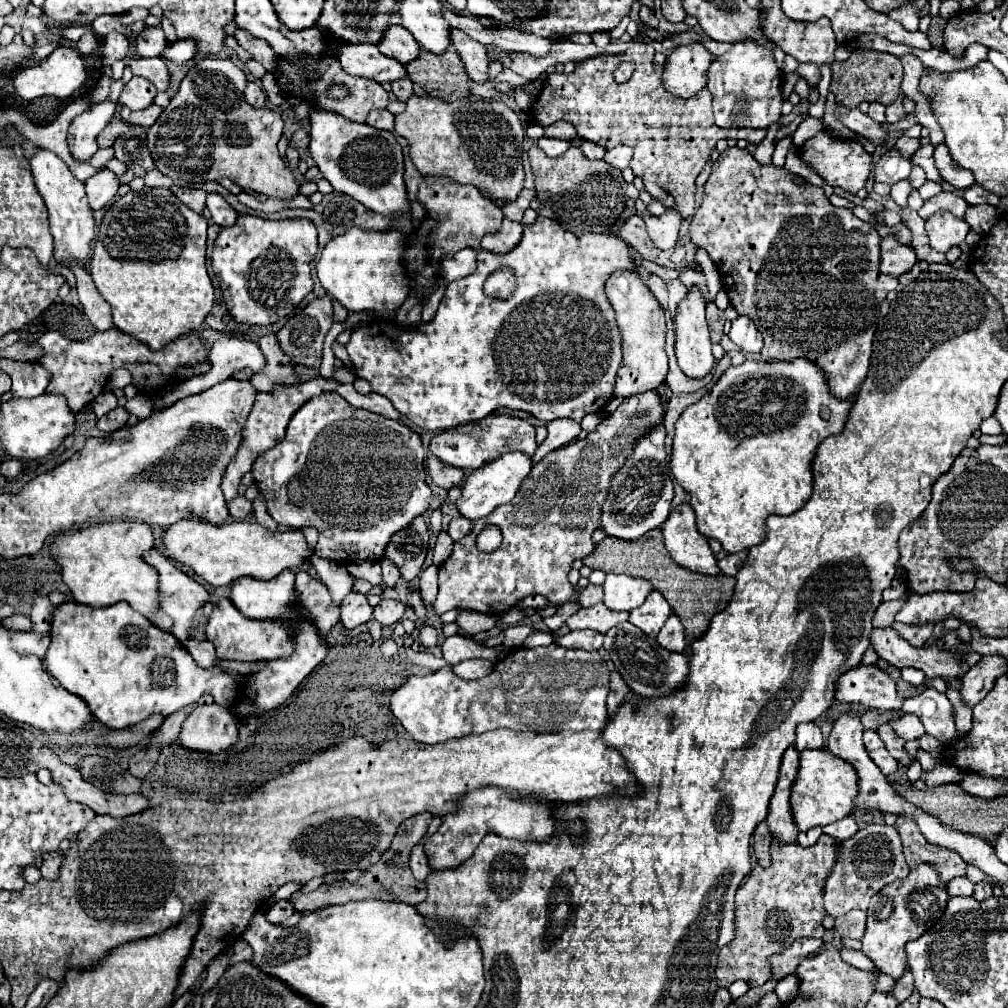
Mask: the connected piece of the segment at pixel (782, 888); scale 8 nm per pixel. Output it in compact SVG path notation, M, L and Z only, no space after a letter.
M821 836L819 842L811 848L803 848L799 844L771 844L771 866L761 868L759 864L753 872L745 878L745 884L735 894L735 938L719 952L719 966L717 966L717 984L719 988L729 988L735 980L745 980L751 988L763 986L771 972L767 966L767 958L775 952L785 950L797 938L821 938L823 926L821 920L825 918L823 910L823 886L825 880L837 860L837 842L831 836Z

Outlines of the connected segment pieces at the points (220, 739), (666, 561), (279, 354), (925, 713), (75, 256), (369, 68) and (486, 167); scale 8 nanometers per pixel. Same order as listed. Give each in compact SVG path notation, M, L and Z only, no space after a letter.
M197 706L181 726L179 744L187 750L219 754L237 744L237 724L239 722L225 706Z
M659 528L649 530L643 538L635 542L607 538L589 556L583 558L583 564L589 566L591 570L603 570L605 574L607 572L627 574L627 576L643 578L651 582L653 590L665 596L665 600L671 604L673 614L679 616L681 624L685 626L685 636L687 636L685 654L689 654L689 644L693 644L697 636L703 636L707 632L711 618L729 604L729 598L733 596L733 586L735 586L735 578L731 576L725 576L725 574L723 576L701 576L697 572L689 572L677 566L673 558L669 556L669 552L665 550L663 534Z
M269 334L269 336L261 336L257 340L259 350L265 356L265 368L255 374L251 378L251 384L259 390L259 392L273 392L273 386L283 384L283 386L297 386L301 384L299 376L295 376L293 368L289 368L289 356L283 354L283 350L277 344L277 336Z
M927 686L921 694L905 698L901 710L905 714L915 714L923 723L925 732L935 736L941 744L949 744L959 736L953 722L953 708L945 694L939 694L933 686Z
M39 150L29 162L31 162L35 186L49 208L49 224L55 246L53 260L67 268L71 268L73 262L77 262L81 268L87 268L87 262L91 260L91 242L95 238L95 220L93 220L93 210L87 204L83 182L79 182L71 174L67 164L51 150Z
M345 44L345 48L337 52L337 60L351 76L363 76L377 82L393 82L407 74L397 60L381 56L371 44Z
M411 96L405 102L405 112L395 116L395 132L409 142L409 156L423 176L445 176L459 184L473 184L487 188L495 200L513 202L523 190L523 140L525 128L519 116L499 100L483 100L479 96L459 98L455 102L443 102L433 96Z

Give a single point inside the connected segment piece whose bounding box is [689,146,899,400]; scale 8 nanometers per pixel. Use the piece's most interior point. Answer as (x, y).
(807, 273)

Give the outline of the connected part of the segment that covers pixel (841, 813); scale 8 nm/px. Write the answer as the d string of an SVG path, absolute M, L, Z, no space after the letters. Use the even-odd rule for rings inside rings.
M827 748L805 750L799 754L799 774L791 788L791 812L799 832L807 832L813 826L827 826L853 812L853 800L857 796L857 772L845 760L833 756Z

